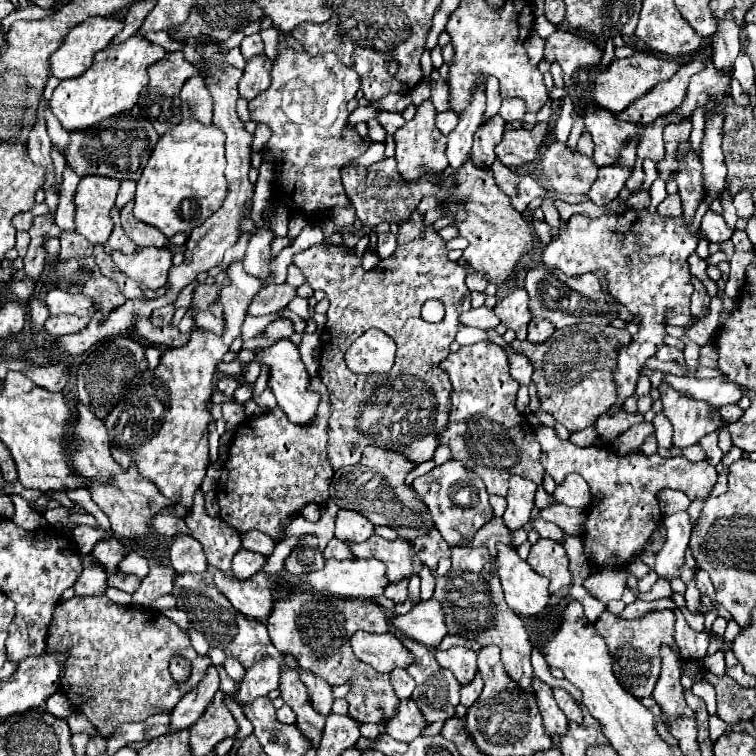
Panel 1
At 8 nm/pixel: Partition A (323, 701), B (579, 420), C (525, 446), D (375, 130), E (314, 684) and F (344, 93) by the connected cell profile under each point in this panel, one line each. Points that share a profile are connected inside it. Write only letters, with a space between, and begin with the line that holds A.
A E
B
C
D
F

